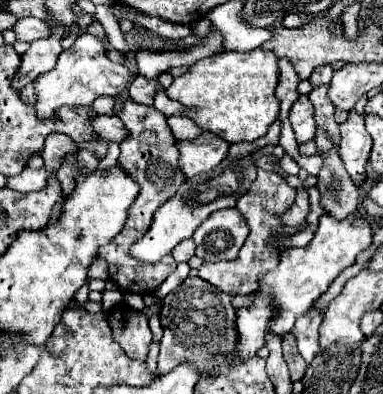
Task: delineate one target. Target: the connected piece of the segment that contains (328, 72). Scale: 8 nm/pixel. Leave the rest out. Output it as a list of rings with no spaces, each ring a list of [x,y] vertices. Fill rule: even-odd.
[[[321,66],[321,68],[317,68],[313,72],[313,76],[309,78],[309,82],[311,82],[313,88],[317,88],[317,86],[323,86],[323,84],[329,84],[331,76],[333,76],[333,68],[331,66]]]

